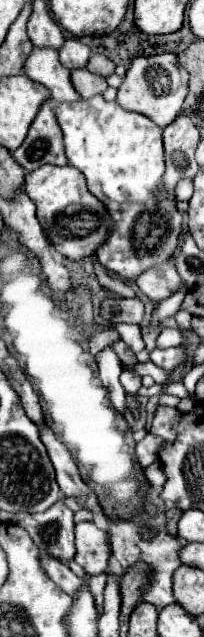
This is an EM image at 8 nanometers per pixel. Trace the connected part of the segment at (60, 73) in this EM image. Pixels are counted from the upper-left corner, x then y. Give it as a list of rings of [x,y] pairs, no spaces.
[[[32,47],[30,57],[24,63],[24,75],[28,75],[34,83],[40,83],[44,87],[48,87],[52,91],[52,101],[76,101],[82,99],[80,95],[76,95],[76,89],[72,87],[70,81],[70,71],[66,67],[62,67],[62,63],[58,61],[58,51],[50,49],[50,47]]]

